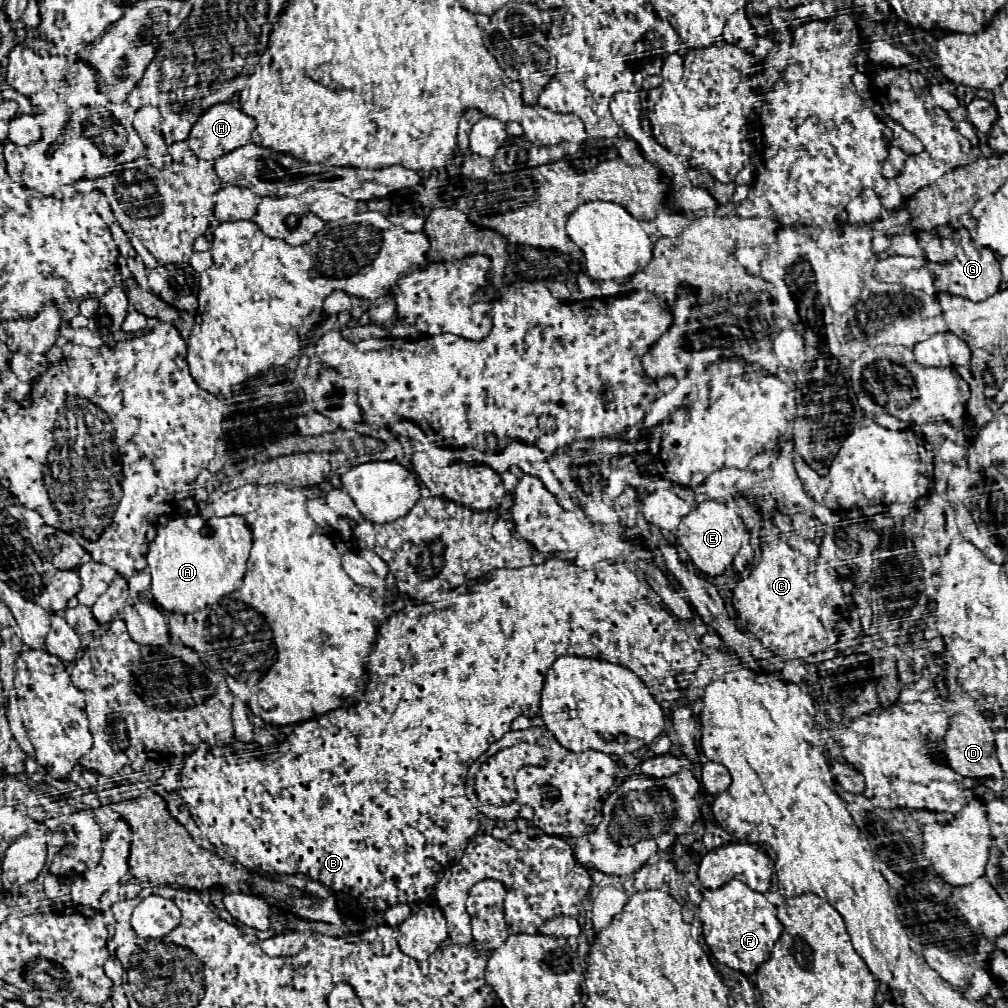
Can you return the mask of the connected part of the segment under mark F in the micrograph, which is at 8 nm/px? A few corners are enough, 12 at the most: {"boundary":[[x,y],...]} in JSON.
{"boundary":[[740,879],[704,890],[697,916],[716,961],[744,973],[784,931]]}

